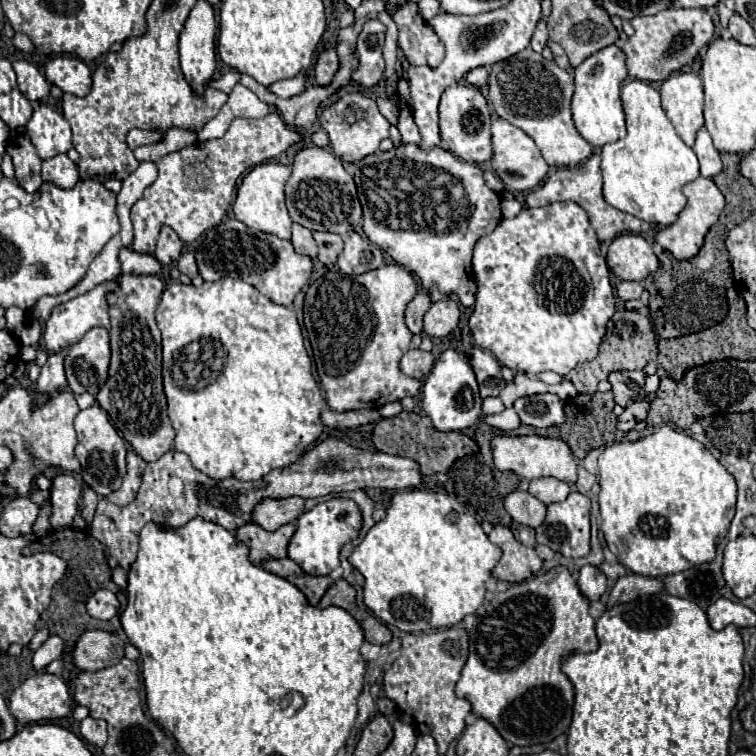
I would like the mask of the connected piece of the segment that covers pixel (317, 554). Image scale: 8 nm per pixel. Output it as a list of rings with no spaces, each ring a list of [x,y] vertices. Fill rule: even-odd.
[[[331,498],[327,502],[319,502],[313,510],[303,512],[297,520],[295,534],[287,548],[289,558],[299,564],[311,576],[329,574],[339,566],[339,550],[343,544],[351,542],[359,536],[361,530],[361,512],[353,500]]]

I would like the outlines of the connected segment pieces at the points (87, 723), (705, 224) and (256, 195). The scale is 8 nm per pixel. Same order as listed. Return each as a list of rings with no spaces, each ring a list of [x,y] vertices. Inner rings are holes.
[[[85,718],[81,722],[81,736],[93,744],[93,746],[105,746],[107,742],[107,724],[105,720],[95,720],[95,718]]]
[[[703,176],[685,184],[683,194],[687,196],[687,206],[681,210],[681,214],[677,216],[677,220],[671,226],[667,226],[655,234],[655,242],[661,244],[663,250],[671,252],[677,260],[689,260],[699,252],[707,230],[719,220],[719,214],[725,206],[725,198],[719,192],[719,188],[715,186],[715,182],[709,178],[703,178]]]
[[[265,162],[265,164],[255,166],[243,178],[243,182],[241,182],[239,190],[237,190],[237,198],[233,202],[235,218],[239,222],[247,224],[249,228],[255,228],[255,230],[279,236],[283,240],[289,240],[291,238],[291,224],[293,222],[291,222],[291,218],[287,214],[285,194],[283,194],[283,188],[285,188],[285,182],[287,182],[289,174],[291,174],[291,168],[283,166],[279,162]]]

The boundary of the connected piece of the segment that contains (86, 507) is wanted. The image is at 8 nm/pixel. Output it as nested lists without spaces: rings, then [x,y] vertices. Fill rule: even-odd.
[[[85,488],[83,490],[83,506],[81,506],[81,516],[83,520],[87,522],[87,526],[91,524],[93,520],[93,514],[95,514],[95,508],[97,508],[97,502],[99,502],[99,496],[93,488]]]

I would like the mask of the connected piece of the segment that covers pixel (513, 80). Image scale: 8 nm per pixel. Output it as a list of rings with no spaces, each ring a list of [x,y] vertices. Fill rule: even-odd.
[[[525,48],[523,52],[491,66],[489,102],[491,102],[493,110],[501,118],[509,120],[513,126],[521,128],[525,134],[529,134],[535,140],[537,148],[541,150],[541,154],[549,166],[577,166],[591,156],[591,144],[577,132],[573,118],[571,118],[569,104],[571,104],[573,90],[575,90],[575,84],[573,84],[571,72],[559,68],[553,60],[543,60],[543,56],[533,52],[531,48]]]

